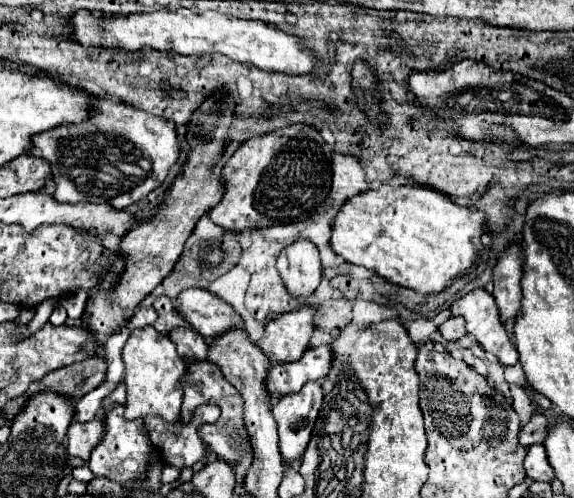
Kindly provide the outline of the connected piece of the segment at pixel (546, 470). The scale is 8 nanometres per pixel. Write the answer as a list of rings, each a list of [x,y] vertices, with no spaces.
[[[534,444],[528,448],[528,454],[524,458],[526,474],[536,482],[552,482],[554,480],[554,468],[550,466],[546,458],[546,448],[542,444]]]

